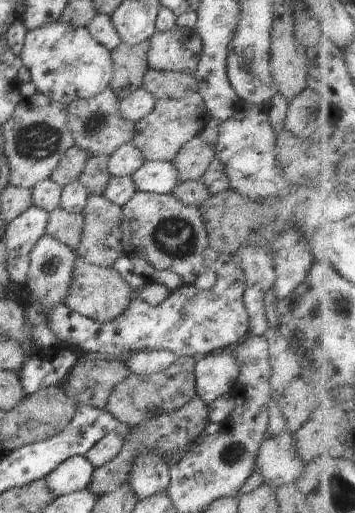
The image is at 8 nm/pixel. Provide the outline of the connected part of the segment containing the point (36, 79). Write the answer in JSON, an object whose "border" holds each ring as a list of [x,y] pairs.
{"border":[[[60,20],[29,30],[20,58],[29,70],[37,93],[66,106],[77,99],[99,95],[109,88],[115,76],[110,51],[97,43],[86,27],[73,27]]]}

